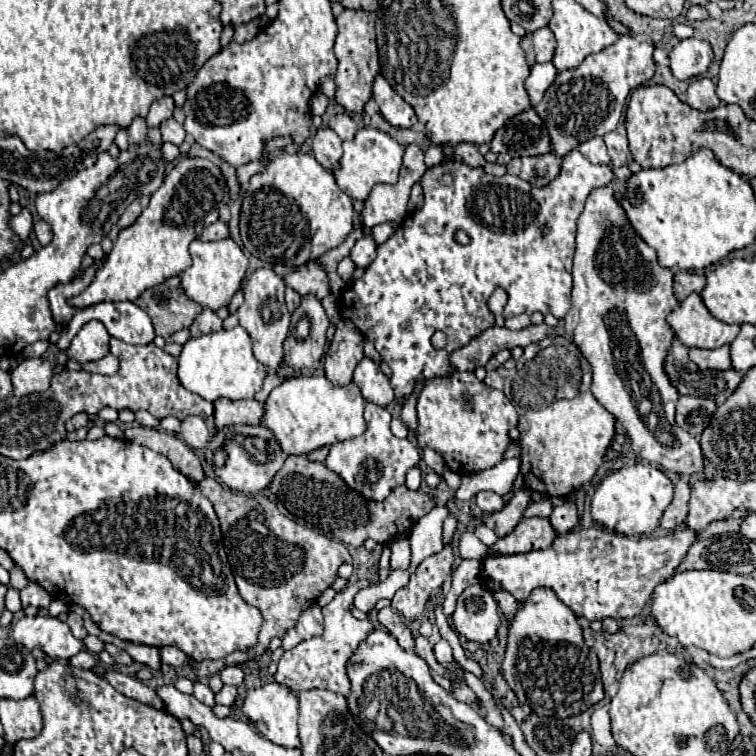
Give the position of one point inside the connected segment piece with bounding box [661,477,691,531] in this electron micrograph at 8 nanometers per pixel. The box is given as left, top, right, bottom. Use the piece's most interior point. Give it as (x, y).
(674, 516)

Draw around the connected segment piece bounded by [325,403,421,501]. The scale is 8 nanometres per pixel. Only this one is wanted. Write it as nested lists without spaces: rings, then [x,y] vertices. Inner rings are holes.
[[[367,403],[365,405],[365,423],[367,429],[363,435],[347,441],[339,441],[331,447],[325,465],[335,475],[339,475],[345,485],[353,491],[357,491],[367,501],[383,501],[395,487],[405,483],[405,473],[411,467],[419,465],[419,449],[409,439],[397,439],[391,429],[391,413],[385,407]]]

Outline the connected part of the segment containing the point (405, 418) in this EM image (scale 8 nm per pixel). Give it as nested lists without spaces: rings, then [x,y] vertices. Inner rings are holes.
[[[417,387],[409,397],[407,397],[407,401],[405,401],[405,405],[403,405],[403,409],[401,409],[401,421],[409,427],[409,431],[413,431],[415,433],[415,429],[417,429],[417,409],[415,409],[415,397],[419,395],[419,389],[421,387]]]

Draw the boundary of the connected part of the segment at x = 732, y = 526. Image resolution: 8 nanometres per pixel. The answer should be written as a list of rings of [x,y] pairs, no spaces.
[[[727,518],[720,521],[713,521],[707,529],[703,529],[699,535],[697,535],[697,539],[707,539],[709,537],[715,536],[716,534],[728,533],[731,531],[739,532],[740,524],[743,518],[734,519]]]

